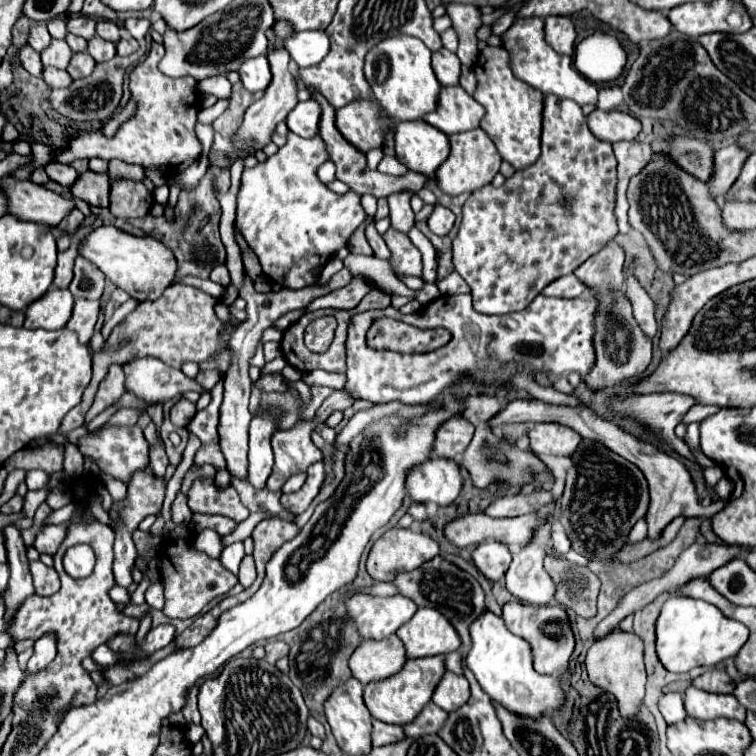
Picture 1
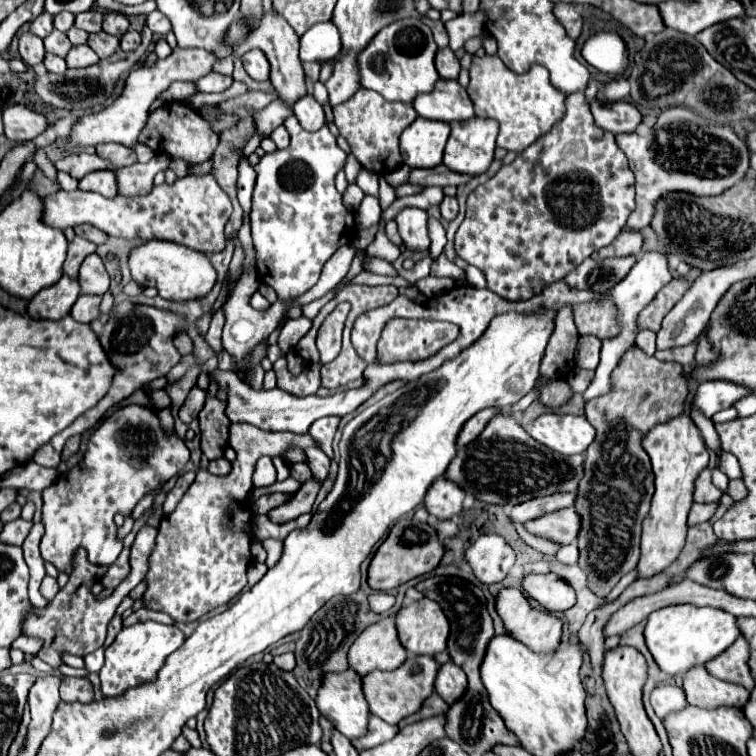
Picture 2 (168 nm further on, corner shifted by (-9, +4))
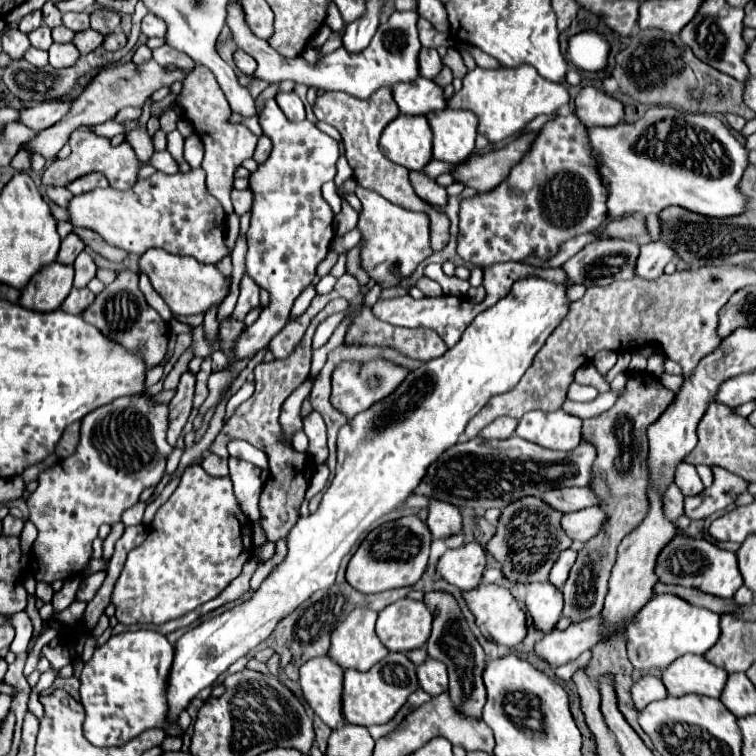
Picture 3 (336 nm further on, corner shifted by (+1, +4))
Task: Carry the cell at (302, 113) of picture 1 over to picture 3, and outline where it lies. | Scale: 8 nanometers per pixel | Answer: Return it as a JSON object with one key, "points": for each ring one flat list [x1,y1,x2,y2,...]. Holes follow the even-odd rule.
{"points":[[293,91,291,93,279,93,275,97,275,101,277,101,277,105,281,107,281,111,285,113,285,117,289,121,293,121,293,123,305,121,305,105]]}

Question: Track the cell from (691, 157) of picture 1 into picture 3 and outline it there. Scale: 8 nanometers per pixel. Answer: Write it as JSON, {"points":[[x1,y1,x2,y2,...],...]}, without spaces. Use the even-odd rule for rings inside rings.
{"points":[[651,107,633,125,619,123,615,127,589,127,587,131,601,177,609,183,609,215,613,219,621,219,621,215,647,217,669,205,679,205,707,217,731,217,745,211,747,199,737,191,737,183,747,167,747,151,715,115]]}

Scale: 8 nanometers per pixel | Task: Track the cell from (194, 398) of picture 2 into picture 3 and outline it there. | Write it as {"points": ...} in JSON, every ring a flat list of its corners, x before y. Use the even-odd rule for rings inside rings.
{"points":[[185,371,181,375,179,387,175,391,175,397,169,403,169,431,167,431,167,441,171,445,175,445,181,429,185,427,189,413,191,413,191,405,193,405,193,391,195,391,195,375]]}

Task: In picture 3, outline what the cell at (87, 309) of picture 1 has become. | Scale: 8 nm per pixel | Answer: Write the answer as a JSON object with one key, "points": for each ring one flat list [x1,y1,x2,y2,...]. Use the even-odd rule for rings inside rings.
{"points":[[71,289,69,297,63,301,61,309,63,309,65,313,81,315,93,301,95,301,95,295,93,295,89,289]]}

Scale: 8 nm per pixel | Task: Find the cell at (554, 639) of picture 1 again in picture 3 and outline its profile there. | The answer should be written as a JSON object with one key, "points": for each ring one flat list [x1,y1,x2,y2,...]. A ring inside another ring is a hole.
{"points":[[481,583,479,587,475,587,471,591,465,591,463,597,467,599,467,605,473,611,481,633,489,641,511,649,511,647,515,647,517,643,521,643,527,637,527,617,525,617,523,609,517,605,517,601,515,601,515,597,511,595,509,589,505,589,501,585,495,585,495,583,493,585]]}

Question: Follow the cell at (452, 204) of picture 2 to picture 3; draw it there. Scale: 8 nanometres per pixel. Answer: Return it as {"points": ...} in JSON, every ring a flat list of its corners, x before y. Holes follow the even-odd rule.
{"points":[[409,171,409,179,413,183,415,193,429,205,445,207,447,205,447,193,445,187,439,187,433,179,425,177,421,171]]}

